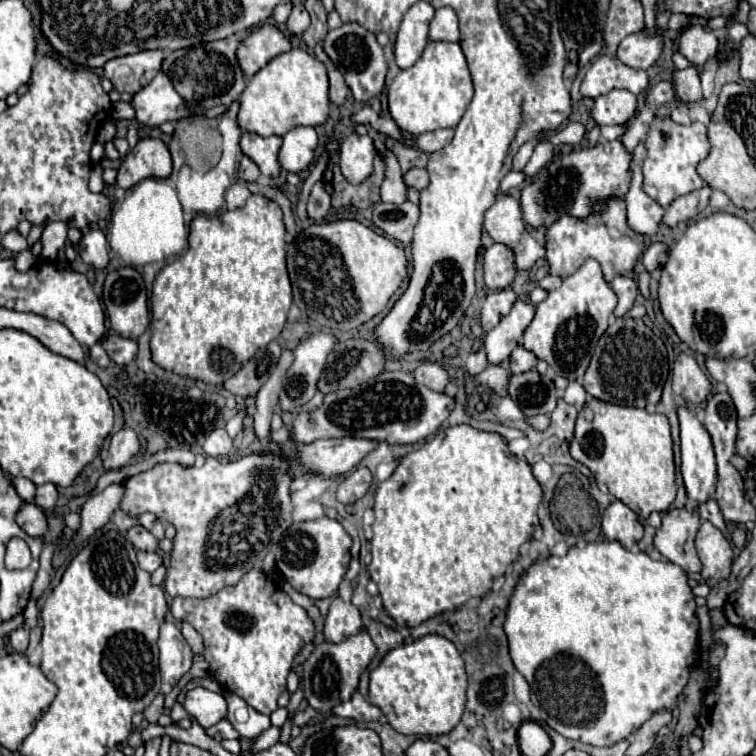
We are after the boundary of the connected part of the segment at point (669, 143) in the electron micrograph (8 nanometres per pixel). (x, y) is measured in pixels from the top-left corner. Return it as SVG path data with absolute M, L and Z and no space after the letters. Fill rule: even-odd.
M656 117L650 125L648 139L646 139L646 159L642 163L644 173L644 191L664 209L680 195L686 195L694 189L700 189L704 181L696 173L696 165L704 159L710 151L710 143L706 137L706 127L702 123L692 125L678 125L670 117ZM664 133L668 137L664 137Z

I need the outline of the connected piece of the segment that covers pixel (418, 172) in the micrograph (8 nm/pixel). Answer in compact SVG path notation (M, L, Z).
M410 169L410 171L404 175L404 181L406 181L410 187L422 191L422 189L428 185L428 173L426 173L424 169Z

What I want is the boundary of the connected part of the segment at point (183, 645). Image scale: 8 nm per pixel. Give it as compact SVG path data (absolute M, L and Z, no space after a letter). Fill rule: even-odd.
M170 621L160 627L158 649L160 649L160 673L162 673L160 693L164 691L162 695L166 695L172 687L178 685L182 675L186 675L190 671L194 655L192 655L188 641L184 639L180 627Z

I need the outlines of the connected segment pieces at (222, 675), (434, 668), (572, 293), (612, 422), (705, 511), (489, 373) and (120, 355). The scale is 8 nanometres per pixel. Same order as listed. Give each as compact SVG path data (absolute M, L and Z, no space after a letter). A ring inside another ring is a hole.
M260 569L246 573L236 587L228 587L226 591L218 591L216 595L206 599L174 597L170 613L178 623L188 621L204 637L204 659L210 665L210 677L214 677L224 691L236 693L264 715L276 711L276 701L286 691L286 677L290 673L294 657L308 641L314 639L314 623L308 613Z
M424 635L408 645L388 651L380 665L370 671L368 701L380 707L398 733L448 733L458 725L466 703L466 671L456 645L442 635Z
M588 259L580 271L564 279L564 283L550 291L548 297L536 307L532 323L524 331L524 347L538 359L544 359L558 375L580 381L586 373L594 347L608 327L608 319L616 307L616 293L604 281L600 265Z
M598 399L586 401L578 413L570 453L594 473L596 481L604 481L610 493L624 501L640 519L648 519L652 511L668 511L676 497L672 437L668 419L662 413L650 415L638 407L622 407Z
M714 499L702 503L698 507L698 515L704 519L704 521L710 521L714 527L718 527L720 531L726 531L726 521L724 521L724 515L722 511L718 509L718 503L714 503Z
M488 365L480 375L474 377L474 383L488 387L492 391L500 391L508 383L508 369L506 365Z
M110 335L110 337L102 339L102 347L110 355L110 359L122 369L126 369L134 361L134 357L138 353L136 341L120 337L120 335Z

